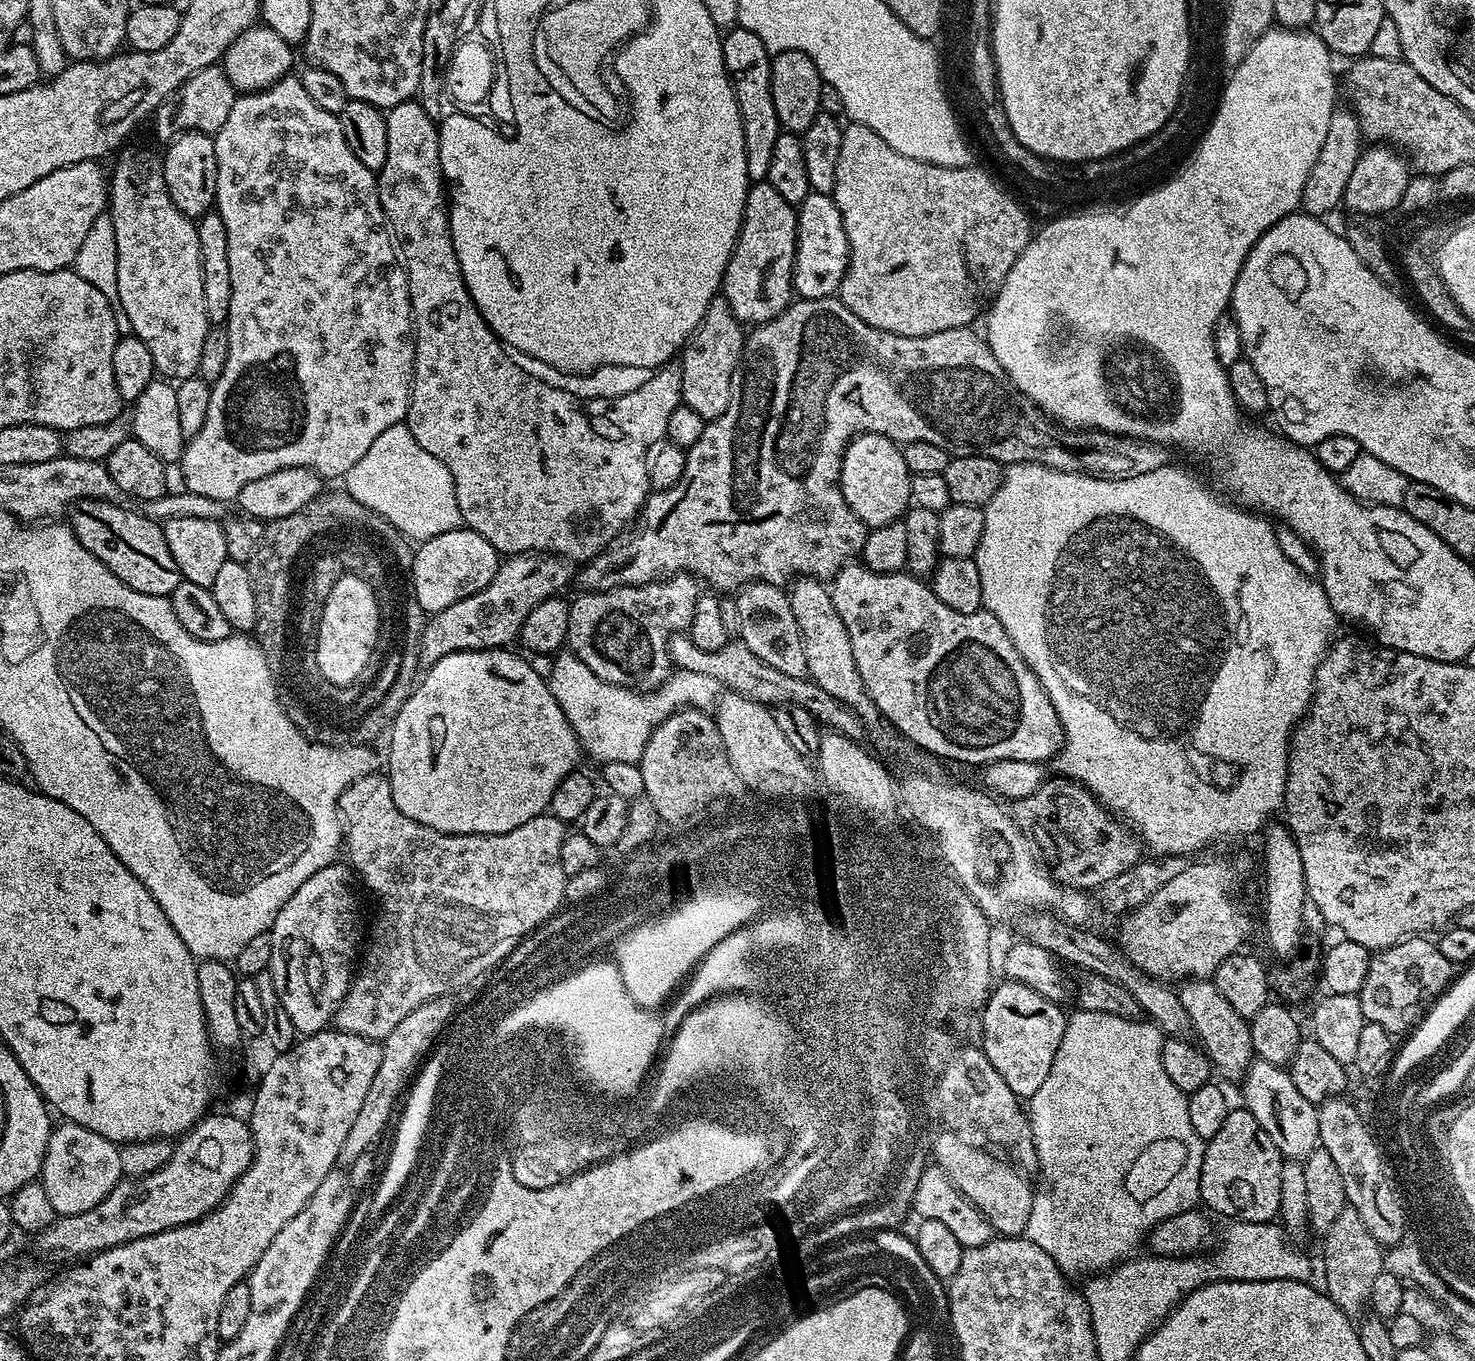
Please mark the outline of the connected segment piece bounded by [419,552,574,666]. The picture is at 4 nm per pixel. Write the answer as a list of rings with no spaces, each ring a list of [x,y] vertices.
[[[526,552],[512,554],[507,557],[497,568],[492,581],[482,590],[462,598],[462,602],[454,602],[454,606],[446,606],[446,610],[431,613],[423,625],[427,631],[424,636],[423,653],[419,663],[424,666],[437,664],[442,658],[446,658],[455,652],[473,652],[474,650],[486,650],[487,648],[508,648],[519,637],[522,630],[522,622],[526,622],[530,610],[542,602],[553,599],[563,590],[567,584],[571,585],[574,580],[574,568],[567,560],[558,556]]]

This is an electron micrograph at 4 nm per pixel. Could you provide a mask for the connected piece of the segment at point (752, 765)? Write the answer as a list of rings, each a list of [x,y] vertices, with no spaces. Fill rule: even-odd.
[[[728,690],[714,705],[714,719],[718,734],[722,734],[730,764],[746,781],[748,787],[755,786],[764,792],[798,794],[804,798],[816,782],[818,783],[813,765],[808,765],[806,757],[798,754],[798,750],[794,750],[794,746],[786,742],[786,734],[782,734],[769,705],[759,704],[749,696]]]

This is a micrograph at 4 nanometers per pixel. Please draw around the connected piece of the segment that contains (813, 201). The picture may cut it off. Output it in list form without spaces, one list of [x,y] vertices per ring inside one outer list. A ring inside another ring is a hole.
[[[809,192],[808,197],[796,208],[796,257],[792,271],[792,290],[799,299],[813,300],[836,296],[840,283],[848,273],[848,239],[846,226],[842,226],[842,214],[831,196],[821,192]]]

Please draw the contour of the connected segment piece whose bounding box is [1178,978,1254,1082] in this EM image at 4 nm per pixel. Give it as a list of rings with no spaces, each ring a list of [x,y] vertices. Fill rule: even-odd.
[[[1189,978],[1179,985],[1180,1001],[1188,1015],[1188,1022],[1191,1031],[1196,1031],[1195,1039],[1202,1045],[1207,1057],[1212,1062],[1212,1067],[1217,1073],[1220,1072],[1228,1080],[1243,1081],[1245,1072],[1252,1064],[1254,1053],[1252,1051],[1252,1039],[1250,1038],[1250,1023],[1245,1017],[1238,1014],[1238,1010],[1234,1010],[1234,1006],[1230,1006],[1230,1002],[1226,1002],[1226,998],[1222,998],[1222,994],[1218,994],[1215,983],[1208,978]]]

